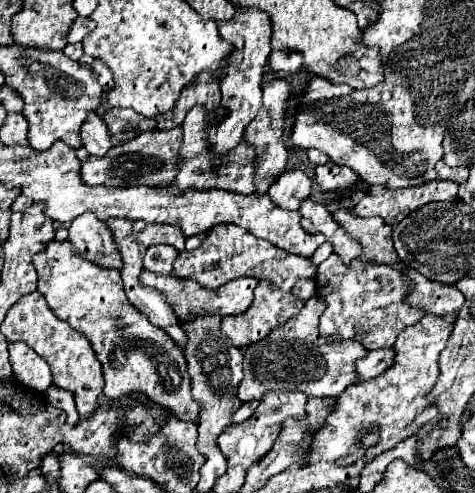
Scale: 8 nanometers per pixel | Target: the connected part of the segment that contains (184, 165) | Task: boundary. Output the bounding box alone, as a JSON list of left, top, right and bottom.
[169,105,255,193]

